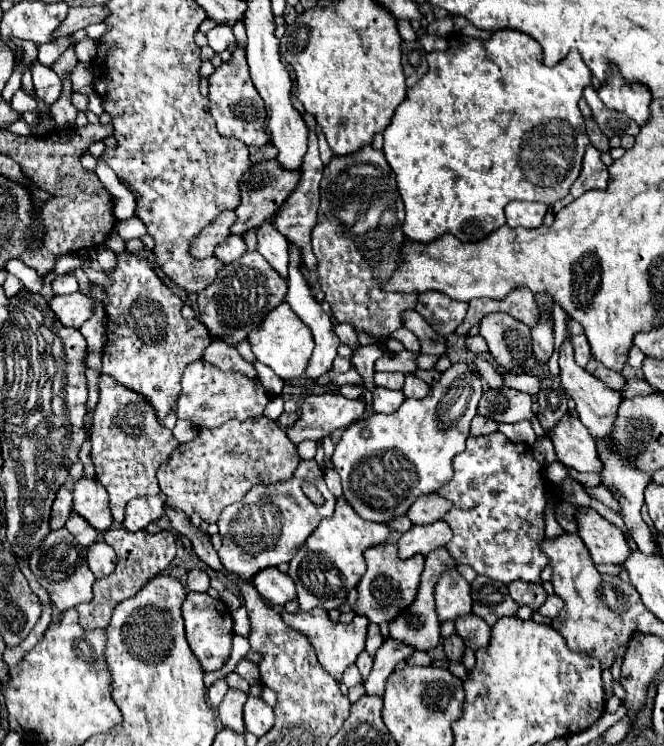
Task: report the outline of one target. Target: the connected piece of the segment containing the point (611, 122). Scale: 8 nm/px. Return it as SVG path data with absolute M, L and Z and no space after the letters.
M587 86L583 92L583 98L587 100L589 108L593 110L593 120L597 122L597 126L601 128L603 134L611 136L625 136L625 134L637 134L639 126L635 122L631 122L625 114L619 114L615 110L607 110L607 106L603 106L601 98L597 96L597 92L593 90L593 86Z

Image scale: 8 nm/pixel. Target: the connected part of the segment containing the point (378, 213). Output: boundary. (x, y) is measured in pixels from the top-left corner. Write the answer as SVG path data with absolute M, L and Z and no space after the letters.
M367 144L361 146L355 154L333 156L331 162L323 168L323 180L319 192L321 192L321 204L311 238L313 238L313 252L319 260L317 274L321 280L321 288L325 292L325 300L331 304L337 322L351 324L357 334L369 334L375 340L375 346L387 352L385 340L397 328L403 326L403 312L415 310L419 296L419 294L385 290L385 284L391 280L393 272L403 262L401 248L405 246L405 234L401 232L401 226L405 222L405 210L403 210L403 200L397 192L395 174L389 162L385 160L385 154Z

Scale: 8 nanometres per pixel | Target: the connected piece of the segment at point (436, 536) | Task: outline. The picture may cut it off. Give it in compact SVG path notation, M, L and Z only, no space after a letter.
M439 520L427 526L413 526L409 532L405 532L397 544L399 548L399 556L405 560L407 556L413 554L429 554L431 550L445 546L449 540L453 538L453 530L451 526L447 526L447 522Z

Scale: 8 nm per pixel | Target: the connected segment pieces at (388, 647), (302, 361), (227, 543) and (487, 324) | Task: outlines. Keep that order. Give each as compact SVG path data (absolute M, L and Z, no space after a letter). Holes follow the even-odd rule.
M387 638L383 642L383 646L377 650L373 670L371 670L369 678L365 680L367 694L379 694L381 696L383 690L385 690L387 678L395 670L395 664L411 658L413 652L415 652L413 646L409 646L409 644L401 642L401 640L395 640L395 638Z
M283 302L279 308L271 310L271 314L265 316L263 324L259 324L259 328L255 328L249 334L249 342L251 342L251 350L257 356L259 362L263 362L265 366L269 366L277 376L281 376L283 380L293 380L299 378L305 368L307 368L307 360L311 356L313 350L313 336L311 330L305 326L305 322L291 310L291 306L287 306L287 302Z
M301 460L293 478L287 482L279 482L277 486L255 486L249 494L223 510L217 520L219 534L223 538L223 546L219 548L219 558L227 574L239 576L253 584L257 572L279 566L281 562L289 562L297 550L305 544L309 534L315 532L323 518L331 518L335 510L335 498L323 482L323 472L315 464L315 460ZM303 482L313 482L317 490L325 496L323 506L315 506L301 490Z
M487 314L479 334L489 344L491 356L505 368L525 368L531 360L531 330L509 314Z

